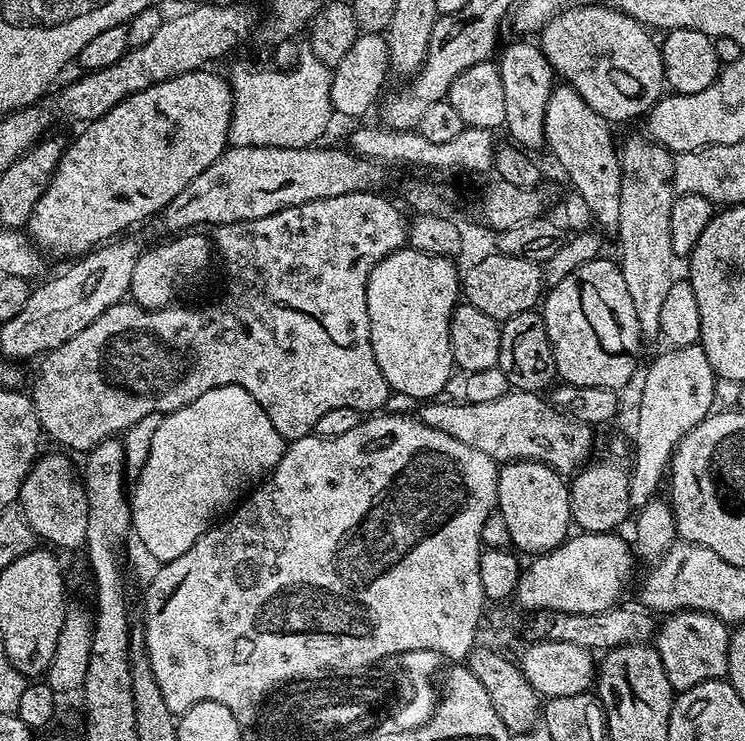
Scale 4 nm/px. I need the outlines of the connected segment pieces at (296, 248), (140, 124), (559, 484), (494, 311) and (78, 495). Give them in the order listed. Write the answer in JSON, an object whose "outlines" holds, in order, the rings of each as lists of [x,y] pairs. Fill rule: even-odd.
{"outlines":[[[[379,191],[351,192],[342,194],[338,198],[322,198],[319,202],[306,202],[298,206],[290,206],[270,214],[266,218],[254,218],[246,222],[230,222],[229,224],[215,225],[214,252],[217,257],[224,259],[224,272],[228,275],[228,285],[220,296],[217,304],[209,308],[142,308],[135,302],[121,302],[110,306],[86,330],[74,334],[70,342],[62,342],[54,351],[47,353],[39,361],[40,369],[32,380],[30,395],[32,405],[36,411],[36,417],[40,423],[45,437],[53,436],[60,445],[73,453],[87,454],[94,446],[98,446],[103,440],[119,437],[128,431],[134,422],[140,418],[146,418],[146,414],[159,412],[167,414],[194,402],[194,398],[202,398],[206,390],[214,390],[222,386],[234,386],[237,384],[254,396],[255,401],[265,410],[266,415],[273,422],[279,434],[284,436],[285,441],[291,442],[301,440],[309,435],[312,428],[323,416],[331,412],[340,412],[343,408],[353,408],[360,414],[376,414],[390,397],[390,389],[386,378],[382,378],[382,370],[378,370],[378,362],[374,358],[374,350],[370,342],[370,318],[366,310],[366,286],[374,266],[382,258],[386,258],[391,252],[405,247],[408,238],[408,224],[406,216],[399,212],[384,196],[379,196]]],[[[201,70],[199,72],[187,72],[181,76],[170,78],[166,82],[158,82],[154,86],[150,86],[141,92],[135,92],[132,96],[126,97],[120,104],[115,104],[106,114],[102,114],[96,120],[91,121],[70,143],[65,147],[64,152],[60,155],[58,166],[54,170],[54,174],[50,178],[50,186],[46,186],[46,190],[42,194],[42,198],[38,198],[38,206],[34,206],[32,217],[27,222],[26,232],[33,244],[40,249],[41,253],[48,252],[56,256],[72,256],[68,258],[79,258],[111,241],[113,238],[119,237],[127,228],[132,228],[135,224],[143,222],[147,216],[155,217],[163,212],[164,208],[178,194],[182,194],[182,190],[186,190],[186,186],[190,182],[194,182],[194,178],[198,178],[198,174],[202,174],[202,170],[206,170],[206,166],[210,166],[223,154],[224,149],[229,147],[228,131],[230,130],[230,118],[232,117],[232,86],[227,79],[224,80],[216,72],[208,72],[212,70]]],[[[513,460],[505,463],[499,474],[496,506],[506,520],[511,547],[531,554],[547,554],[560,547],[573,527],[565,477],[537,460]]],[[[493,251],[491,255],[482,257],[477,264],[469,266],[468,273],[463,273],[463,299],[470,306],[478,306],[482,314],[490,314],[490,318],[501,322],[514,314],[533,311],[541,303],[546,288],[543,267],[533,260],[504,256],[498,251]]],[[[63,451],[41,455],[26,474],[18,501],[32,533],[53,549],[85,547],[88,499],[81,473],[72,465],[73,457]],[[68,455],[68,456],[63,456]],[[52,544],[53,545],[52,545]]]]}

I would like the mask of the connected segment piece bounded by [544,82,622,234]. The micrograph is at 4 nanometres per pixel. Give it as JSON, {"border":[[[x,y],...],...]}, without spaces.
{"border":[[[557,83],[550,94],[550,100],[546,102],[546,130],[544,131],[544,143],[547,151],[552,151],[556,155],[556,160],[560,163],[562,171],[568,175],[568,180],[575,192],[582,196],[583,201],[590,208],[593,221],[599,227],[610,234],[615,233],[619,226],[619,187],[622,184],[620,177],[620,157],[618,155],[618,142],[612,137],[613,125],[598,110],[590,110],[582,98],[568,84]]]}

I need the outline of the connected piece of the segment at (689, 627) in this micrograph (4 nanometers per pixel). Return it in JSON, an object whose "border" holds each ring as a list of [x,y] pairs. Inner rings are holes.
{"border":[[[681,610],[667,617],[664,625],[659,625],[654,636],[654,647],[662,658],[662,666],[666,670],[666,678],[677,693],[690,686],[698,686],[698,682],[707,680],[723,680],[728,675],[728,641],[729,625],[717,616],[705,612]]]}

